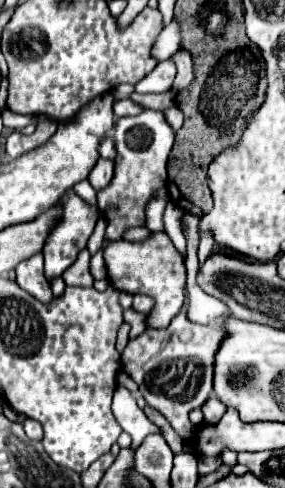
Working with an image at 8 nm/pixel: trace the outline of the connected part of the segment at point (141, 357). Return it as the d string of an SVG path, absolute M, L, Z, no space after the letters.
M186 304L182 312L164 330L146 330L130 340L122 352L122 368L138 384L148 406L158 410L182 440L194 437L196 426L189 420L192 408L200 408L212 392L214 352L222 342L222 328L202 326L186 320Z

